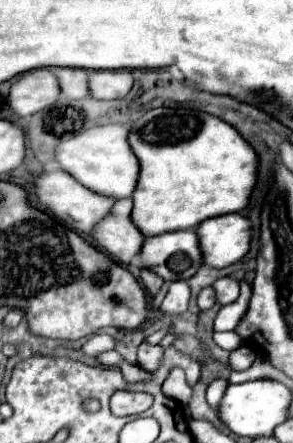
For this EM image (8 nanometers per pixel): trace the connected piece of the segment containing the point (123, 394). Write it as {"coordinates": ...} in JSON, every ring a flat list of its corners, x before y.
{"coordinates":[[119,390,111,397,111,411,115,415,135,415,149,409,153,404,153,397,145,392,130,392]]}

